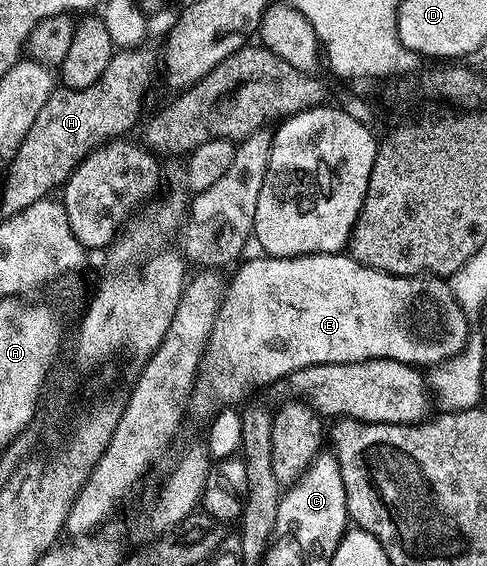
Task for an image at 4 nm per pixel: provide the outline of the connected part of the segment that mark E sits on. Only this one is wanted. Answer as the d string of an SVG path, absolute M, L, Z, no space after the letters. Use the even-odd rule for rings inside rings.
M346 252L342 253L310 253L308 257L269 257L258 255L252 261L244 260L238 266L239 270L231 277L231 282L226 282L221 293L217 319L213 319L213 331L209 331L207 346L199 360L199 371L195 375L193 384L193 403L203 413L214 414L224 407L235 407L238 401L243 401L251 393L251 388L259 389L262 385L271 385L274 381L282 382L293 371L301 367L313 367L321 363L357 363L369 359L393 359L406 365L416 367L434 367L440 361L460 353L469 340L467 334L468 314L464 313L459 305L459 300L451 293L450 284L443 279L432 279L430 276L398 277L380 269L370 269Z

